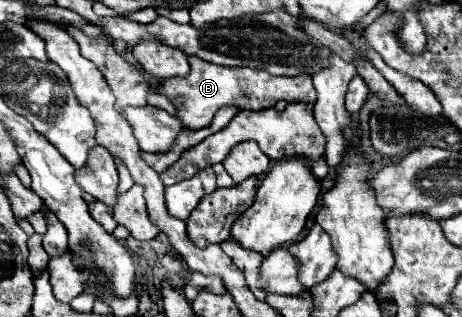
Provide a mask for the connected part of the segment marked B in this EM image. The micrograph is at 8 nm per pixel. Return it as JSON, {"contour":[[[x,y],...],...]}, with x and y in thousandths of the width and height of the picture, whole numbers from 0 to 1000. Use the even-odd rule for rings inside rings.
{"contour":[[[409,177],[413,227],[396,246],[361,246],[348,252],[348,284],[361,309],[396,309],[392,322],[379,322],[383,372],[396,372],[413,410],[431,410],[457,391],[470,347],[483,334],[509,334],[517,347],[569,347],[578,334],[591,334],[600,315],[617,322],[682,322],[682,278],[673,265],[673,240],[643,233],[643,240],[591,240],[565,218],[539,211],[491,211],[452,202],[435,189],[431,177]]]}

